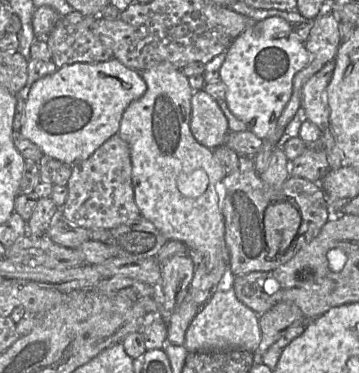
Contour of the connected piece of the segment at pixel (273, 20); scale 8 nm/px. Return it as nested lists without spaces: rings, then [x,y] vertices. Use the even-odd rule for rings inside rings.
[[[273,16],[254,22],[229,46],[220,67],[231,112],[260,139],[266,139],[293,93],[295,75],[308,63],[305,43],[285,19]]]

